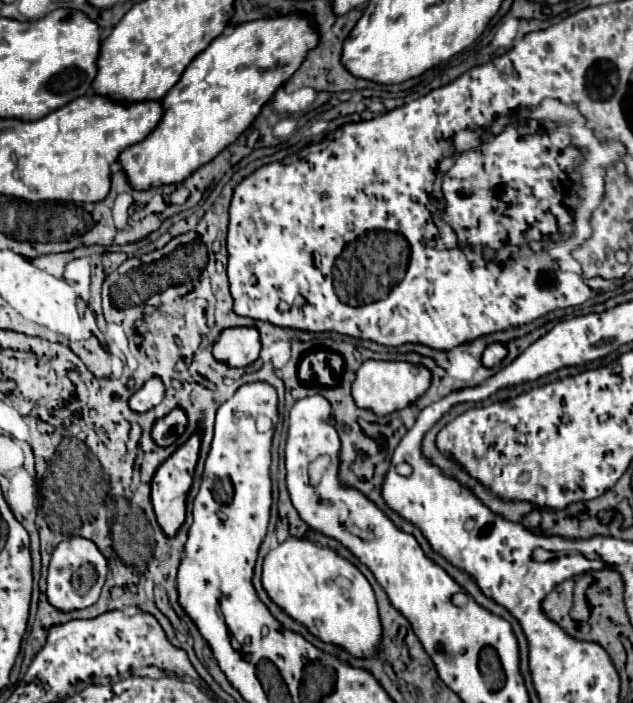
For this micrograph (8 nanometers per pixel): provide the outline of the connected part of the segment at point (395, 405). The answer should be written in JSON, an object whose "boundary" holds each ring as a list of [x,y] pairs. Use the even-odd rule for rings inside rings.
{"boundary":[[[364,361],[356,371],[352,383],[352,397],[356,405],[372,409],[376,415],[388,415],[396,409],[404,409],[424,395],[430,387],[430,371],[424,365],[412,365],[408,361]]]}

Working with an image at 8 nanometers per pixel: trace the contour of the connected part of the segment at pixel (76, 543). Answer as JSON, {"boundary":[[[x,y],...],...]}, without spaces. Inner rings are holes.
{"boundary":[[[70,537],[62,541],[50,559],[48,567],[48,601],[58,607],[60,611],[74,611],[90,607],[98,601],[100,589],[106,581],[106,557],[100,553],[100,549],[84,537]]]}

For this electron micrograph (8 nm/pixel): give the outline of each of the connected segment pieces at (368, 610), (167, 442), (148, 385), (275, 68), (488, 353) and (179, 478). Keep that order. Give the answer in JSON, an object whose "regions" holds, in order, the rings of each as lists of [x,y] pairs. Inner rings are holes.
{"regions":[[[[288,537],[264,557],[262,585],[276,605],[292,619],[304,623],[324,643],[340,645],[354,657],[368,657],[376,649],[380,619],[372,585],[354,563],[340,557],[334,549],[320,547],[308,539]]],[[[172,409],[166,417],[162,417],[154,423],[154,427],[152,427],[154,443],[160,447],[170,447],[178,439],[178,435],[184,433],[186,423],[188,423],[186,413],[182,409]]],[[[152,377],[148,379],[142,389],[138,389],[132,397],[130,397],[130,409],[144,413],[148,409],[154,409],[164,397],[164,383],[160,377]]],[[[292,13],[276,19],[248,21],[236,25],[226,35],[218,35],[200,55],[196,55],[180,81],[162,99],[162,119],[140,143],[124,149],[118,157],[126,181],[132,189],[144,191],[182,183],[198,167],[212,161],[224,147],[258,117],[272,93],[296,73],[304,53],[316,47],[316,33],[304,15]]],[[[492,343],[486,347],[484,355],[482,355],[482,365],[484,367],[494,367],[496,363],[500,363],[506,357],[506,347],[502,343]]],[[[200,431],[192,433],[188,437],[188,441],[184,445],[180,445],[154,473],[152,479],[152,503],[154,503],[154,511],[156,511],[156,519],[162,527],[162,531],[168,537],[174,537],[176,531],[180,529],[180,525],[184,523],[184,515],[186,515],[186,497],[188,497],[188,489],[192,485],[192,475],[198,463],[198,453],[200,453]]]]}

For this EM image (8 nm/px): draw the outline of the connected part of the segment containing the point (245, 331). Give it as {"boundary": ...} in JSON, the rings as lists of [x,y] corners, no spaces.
{"boundary":[[[228,327],[214,343],[214,357],[232,367],[248,367],[260,355],[260,333],[256,327]]]}

